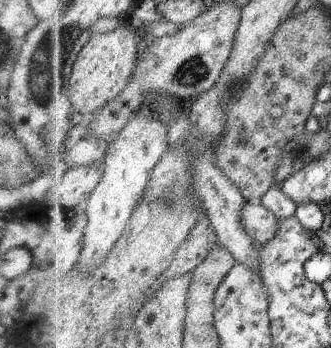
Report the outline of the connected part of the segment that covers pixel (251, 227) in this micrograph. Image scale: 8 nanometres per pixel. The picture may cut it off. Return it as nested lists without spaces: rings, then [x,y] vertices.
[[[248,202],[243,208],[241,222],[255,242],[267,245],[267,242],[271,242],[279,234],[279,228],[281,228],[279,220],[275,212],[264,206],[263,203]]]

